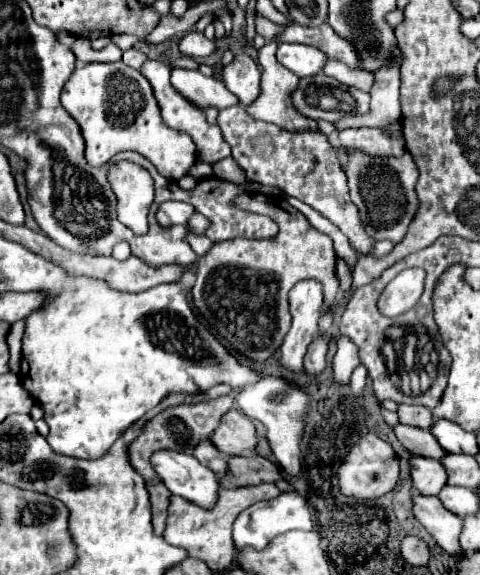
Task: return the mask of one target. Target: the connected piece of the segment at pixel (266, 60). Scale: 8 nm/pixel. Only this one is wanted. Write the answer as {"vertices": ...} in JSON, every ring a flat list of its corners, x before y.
{"vertices":[[269,41,265,43,259,51,257,51,257,60,261,67,261,95,245,107,245,111,253,117,253,119,261,119,261,121,267,121,267,123,273,123,273,125,279,125,281,129,287,129,287,131,303,131,303,129,317,129,317,123,313,119,307,119,303,117,301,113,297,113,297,109,291,105,291,99,289,99,289,93,297,87,299,83,299,77,295,73,291,73,289,69,285,69,277,57,275,57,275,49,277,49,277,43,275,41]]}

